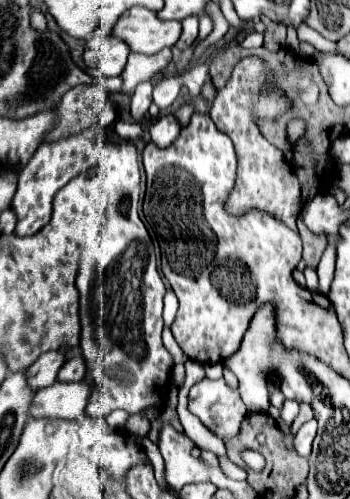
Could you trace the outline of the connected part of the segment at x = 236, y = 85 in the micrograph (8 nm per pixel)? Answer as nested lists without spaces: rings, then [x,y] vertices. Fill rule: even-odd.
[[[259,58],[241,60],[235,66],[233,76],[227,82],[227,86],[217,92],[217,98],[215,98],[211,114],[209,114],[215,122],[215,126],[221,132],[231,136],[231,140],[235,144],[237,160],[239,160],[237,182],[227,200],[227,208],[233,214],[241,214],[247,210],[265,210],[265,212],[277,216],[279,220],[283,220],[289,228],[297,228],[295,222],[297,222],[297,216],[301,210],[299,180],[297,180],[293,168],[283,158],[281,150],[275,148],[255,126],[255,122],[257,125],[259,119],[275,120],[281,116],[287,108],[287,100],[279,94],[269,94],[269,96],[259,94],[263,82],[265,82],[263,62]],[[255,104],[262,104],[262,108],[264,107],[265,110],[259,110],[259,106],[255,106]]]

